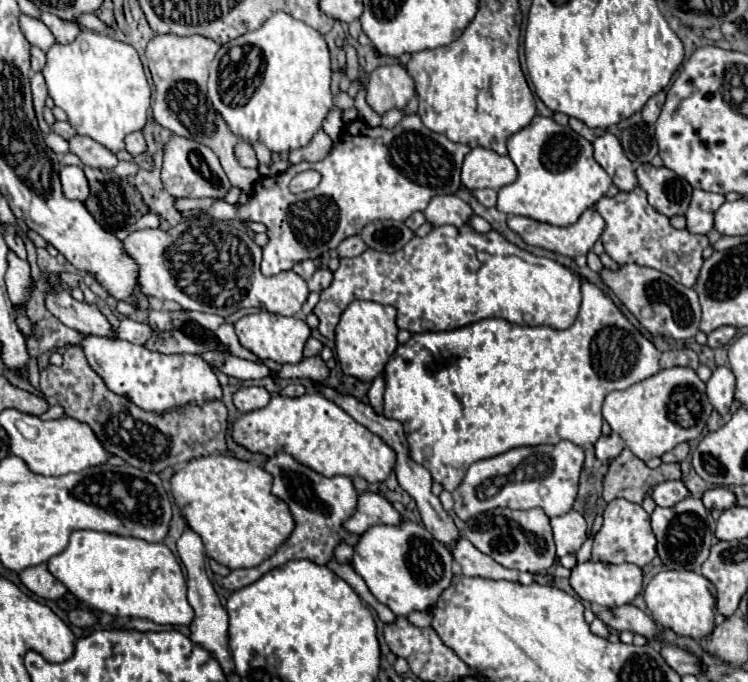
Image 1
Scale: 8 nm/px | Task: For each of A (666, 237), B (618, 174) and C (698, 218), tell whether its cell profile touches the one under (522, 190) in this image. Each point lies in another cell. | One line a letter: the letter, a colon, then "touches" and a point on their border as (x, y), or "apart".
A: touches (599, 199)
B: touches (600, 165)
C: apart

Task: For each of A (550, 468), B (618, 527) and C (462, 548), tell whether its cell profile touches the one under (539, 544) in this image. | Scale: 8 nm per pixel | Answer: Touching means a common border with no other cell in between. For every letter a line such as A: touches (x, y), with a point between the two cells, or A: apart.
A: touches (511, 508)
B: apart
C: touches (490, 556)

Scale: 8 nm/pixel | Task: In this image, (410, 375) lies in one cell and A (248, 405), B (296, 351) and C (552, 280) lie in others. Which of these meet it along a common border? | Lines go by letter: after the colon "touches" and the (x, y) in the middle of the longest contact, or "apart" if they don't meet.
A: apart
B: apart
C: touches (517, 323)

